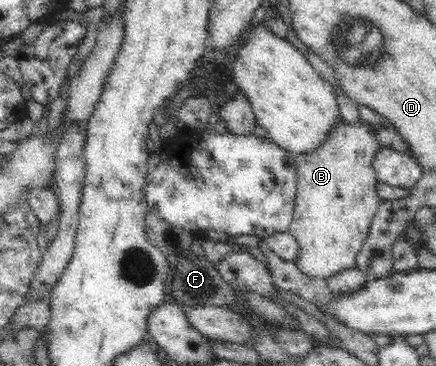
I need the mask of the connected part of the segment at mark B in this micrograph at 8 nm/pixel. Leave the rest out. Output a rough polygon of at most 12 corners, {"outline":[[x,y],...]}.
{"outline":[[370,124],[294,154],[298,270],[356,267],[381,200]]}

